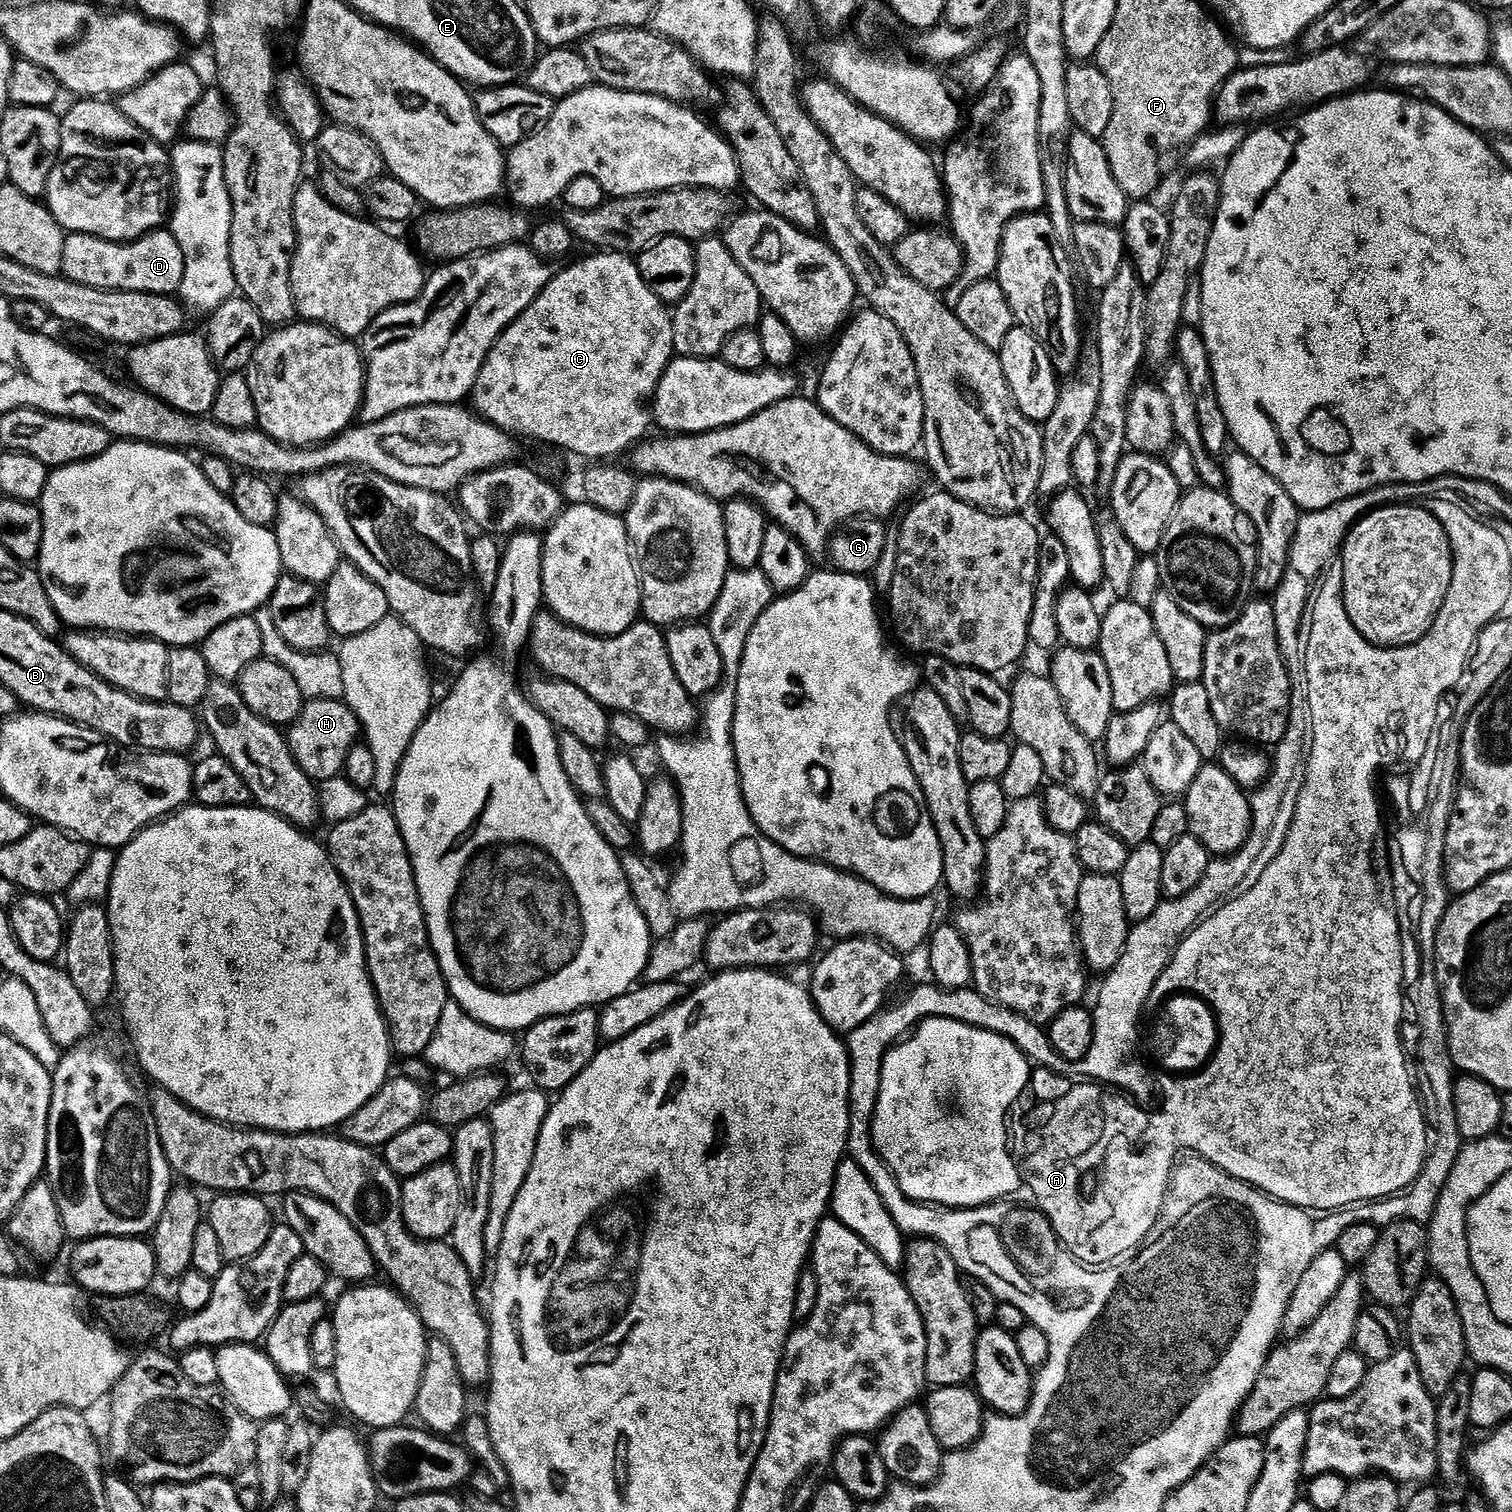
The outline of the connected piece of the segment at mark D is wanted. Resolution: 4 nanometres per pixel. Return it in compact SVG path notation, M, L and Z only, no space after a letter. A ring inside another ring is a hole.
M157 230L139 240L117 242L109 238L87 236L73 232L65 235L62 246L62 275L79 285L95 289L114 289L150 294L176 294L183 278L182 248L171 230ZM120 243L120 244L115 244Z

